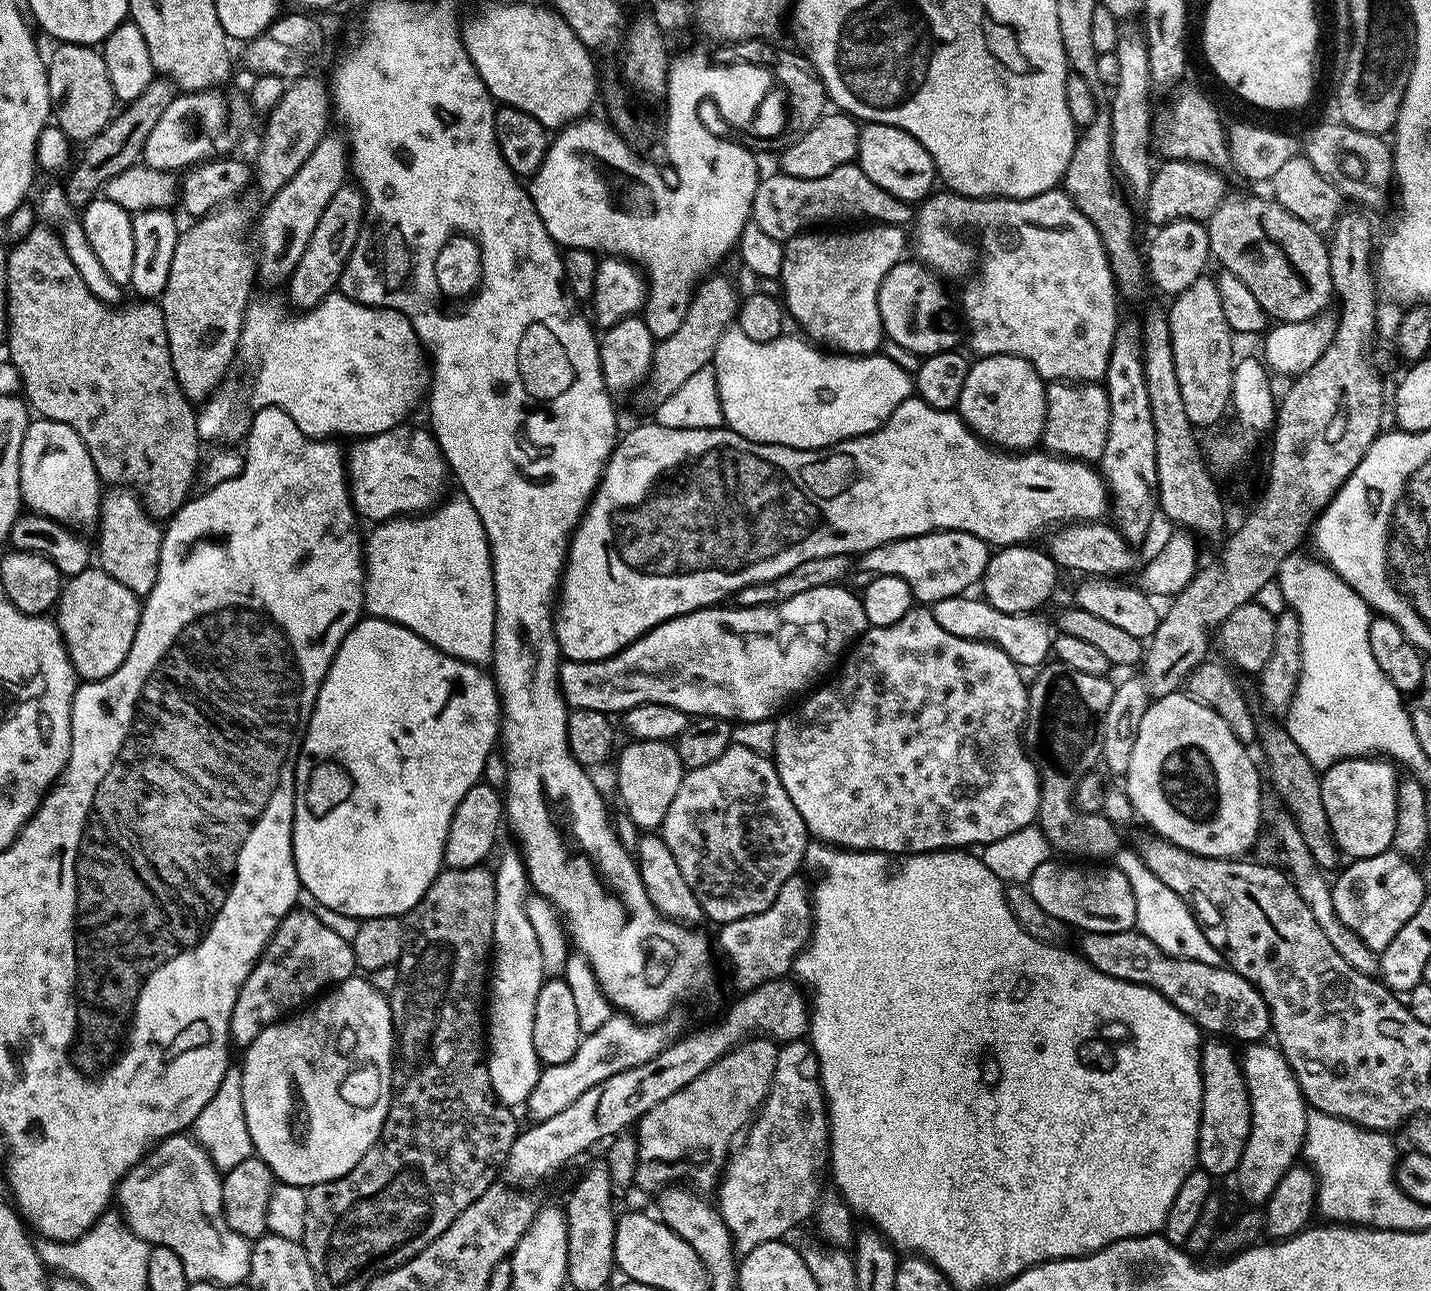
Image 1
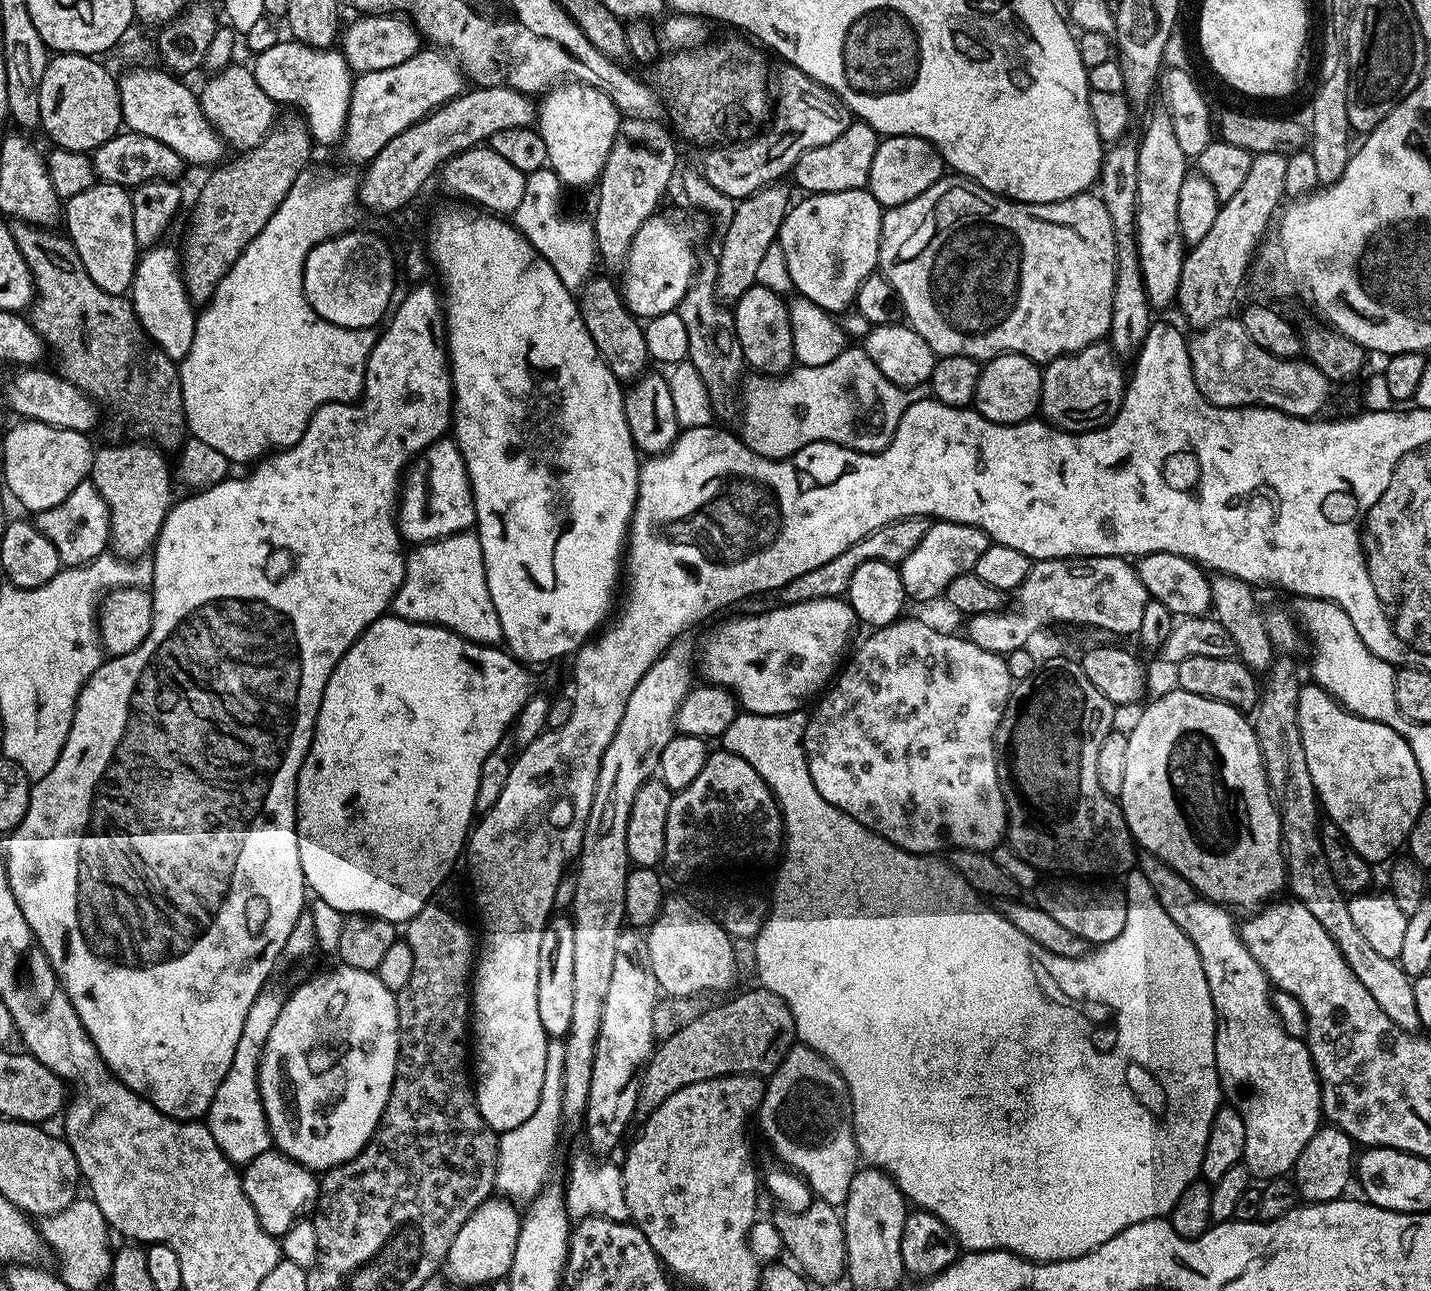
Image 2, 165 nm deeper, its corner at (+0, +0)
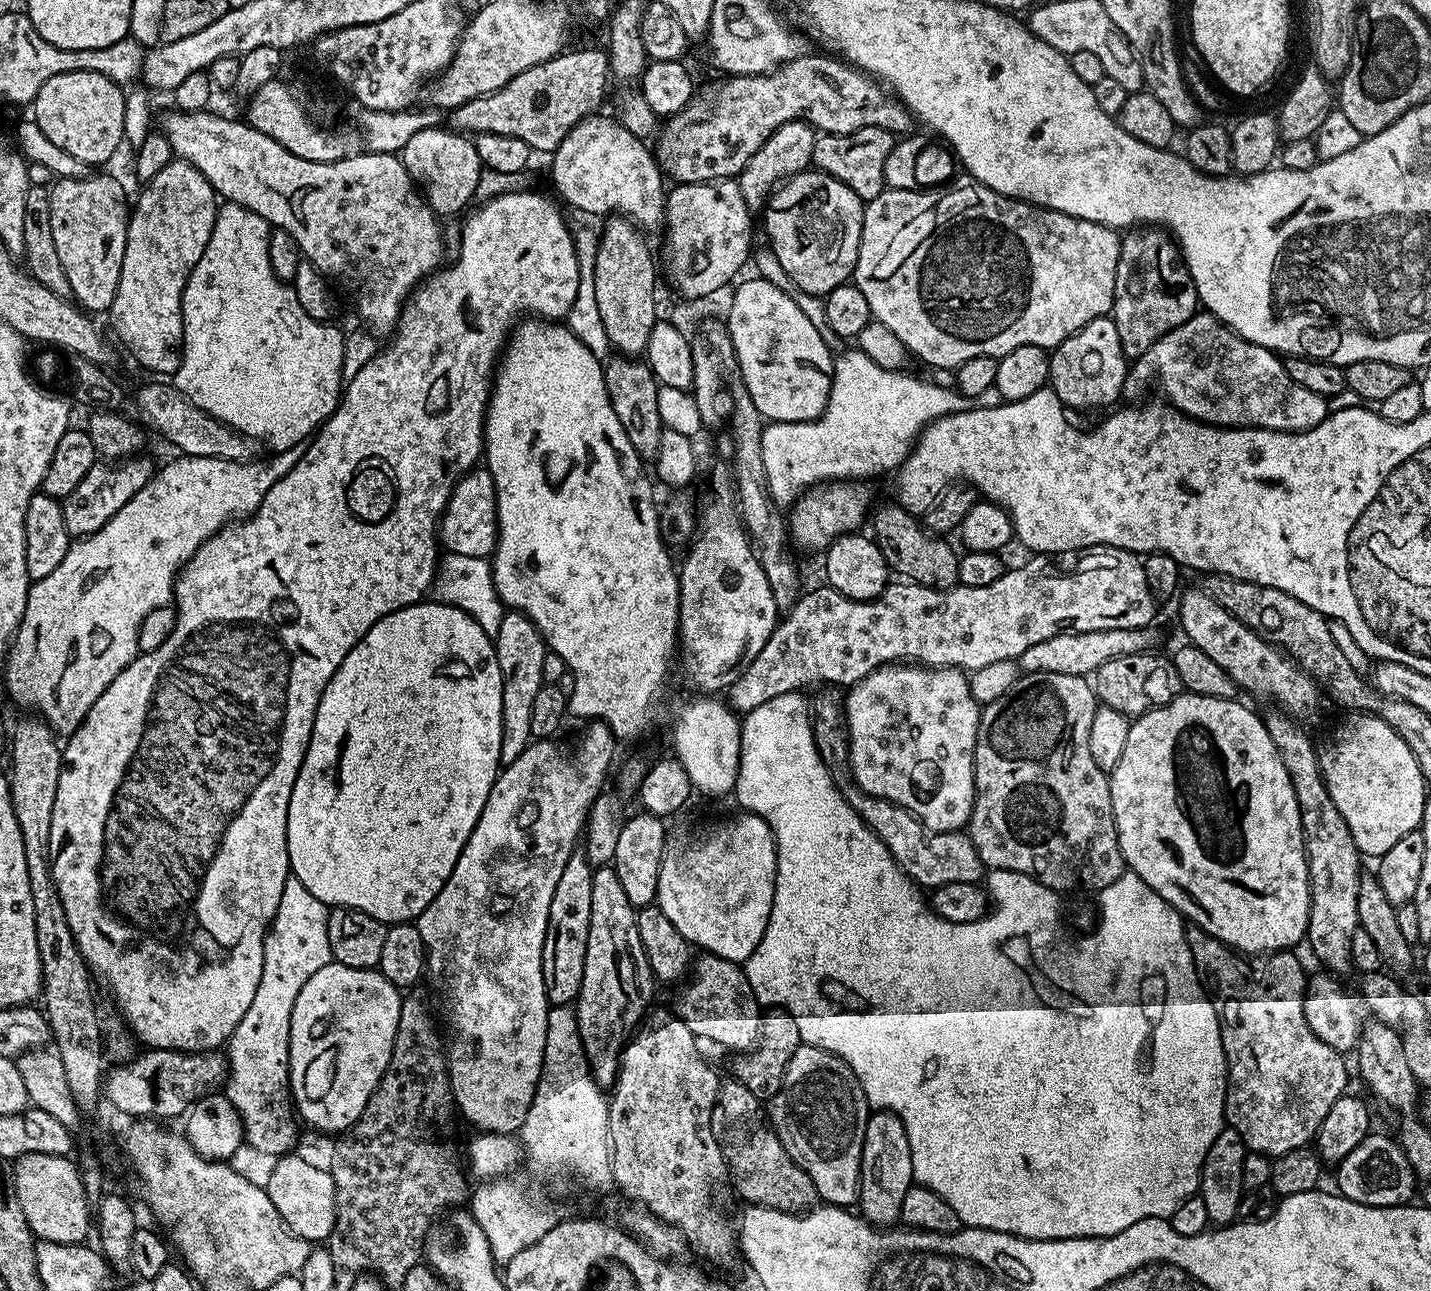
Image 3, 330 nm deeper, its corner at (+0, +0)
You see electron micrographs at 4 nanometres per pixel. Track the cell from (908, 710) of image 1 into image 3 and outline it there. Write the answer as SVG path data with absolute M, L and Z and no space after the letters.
M897 662L875 668L847 692L842 700L842 711L848 768L856 787L902 806L924 821L929 833L961 831L971 820L974 807L974 746L982 711L971 696L969 677L958 668L929 668L916 662Z

